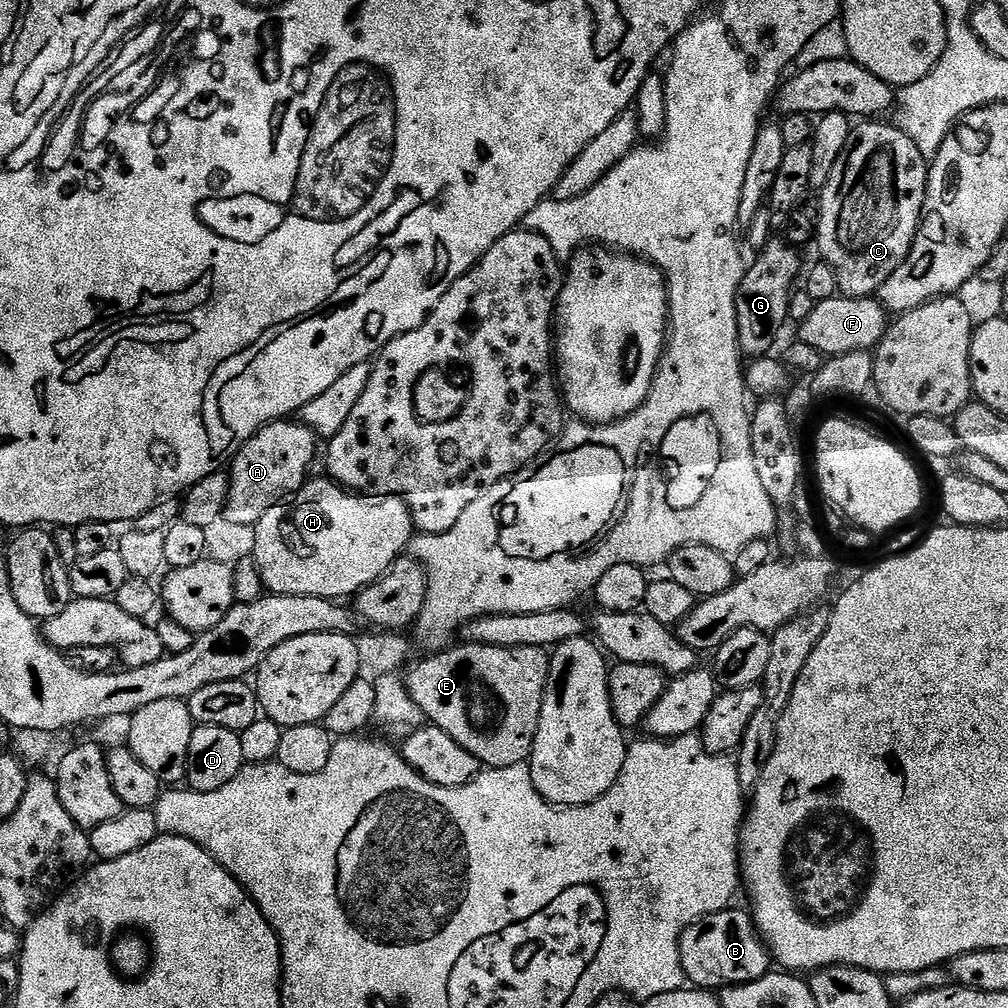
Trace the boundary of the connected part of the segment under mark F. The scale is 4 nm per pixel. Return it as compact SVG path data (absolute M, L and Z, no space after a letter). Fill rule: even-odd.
M838 294L829 300L819 301L814 306L814 310L810 310L810 318L799 321L798 328L800 328L800 333L798 333L798 339L806 342L806 346L814 346L814 350L818 350L825 358L831 358L842 354L850 354L851 352L867 352L875 349L889 327L889 313L879 299Z

